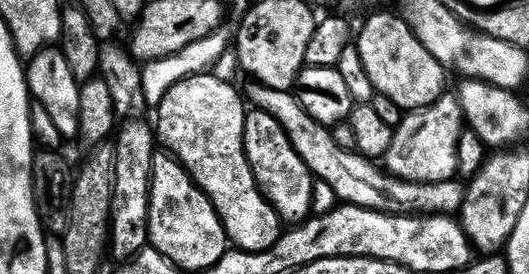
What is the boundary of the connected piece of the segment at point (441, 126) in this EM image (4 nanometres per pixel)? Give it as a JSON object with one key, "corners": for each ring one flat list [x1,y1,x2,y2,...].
{"corners":[[447,92,428,104,422,110,416,110,405,115,402,123,397,123,392,140,392,148,388,148,384,166,396,178,409,182,449,182,458,174,458,145,464,129,462,106,453,93]]}

